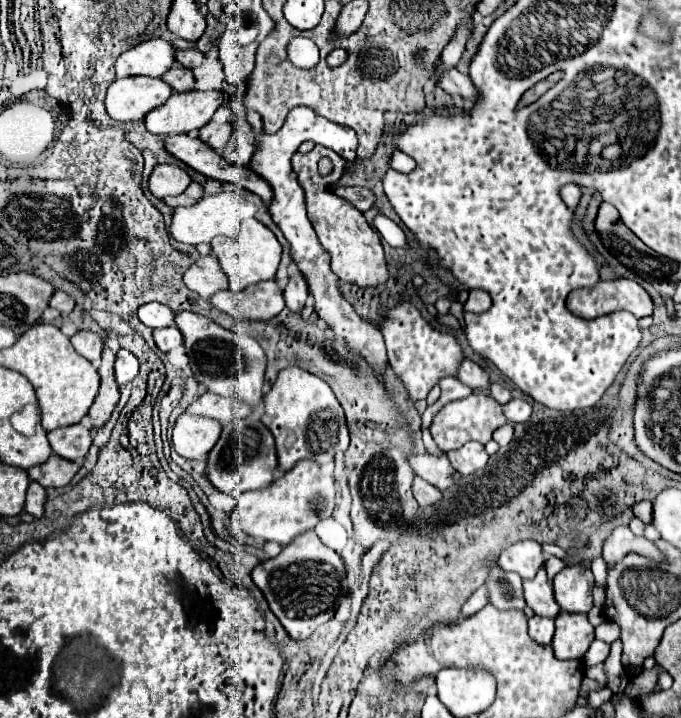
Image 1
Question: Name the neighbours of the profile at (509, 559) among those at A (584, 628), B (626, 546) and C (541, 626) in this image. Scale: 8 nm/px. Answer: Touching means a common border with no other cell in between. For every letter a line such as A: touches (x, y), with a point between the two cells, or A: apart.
A: apart
B: apart
C: apart

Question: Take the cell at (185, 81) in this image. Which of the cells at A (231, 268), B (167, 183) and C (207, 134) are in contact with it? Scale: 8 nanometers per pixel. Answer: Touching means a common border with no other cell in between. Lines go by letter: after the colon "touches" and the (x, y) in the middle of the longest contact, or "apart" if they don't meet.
A: apart
B: apart
C: apart

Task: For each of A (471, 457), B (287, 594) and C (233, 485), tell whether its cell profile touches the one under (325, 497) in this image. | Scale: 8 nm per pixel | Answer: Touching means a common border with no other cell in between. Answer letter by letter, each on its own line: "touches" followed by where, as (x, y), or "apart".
A: apart
B: touches (292, 540)
C: touches (258, 490)

